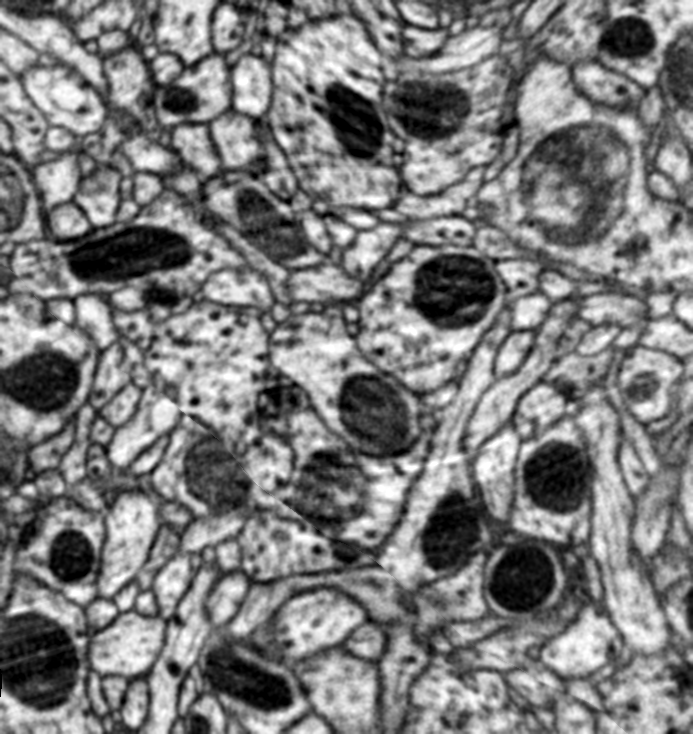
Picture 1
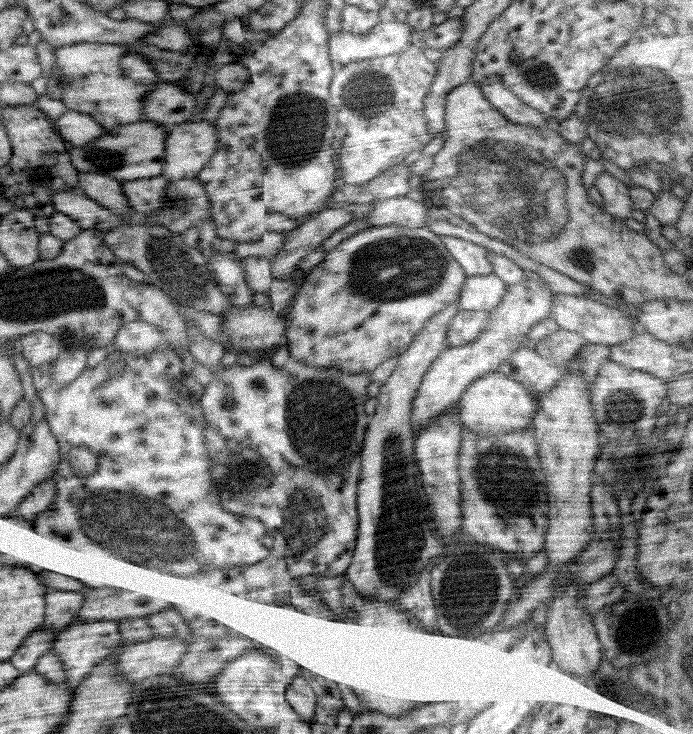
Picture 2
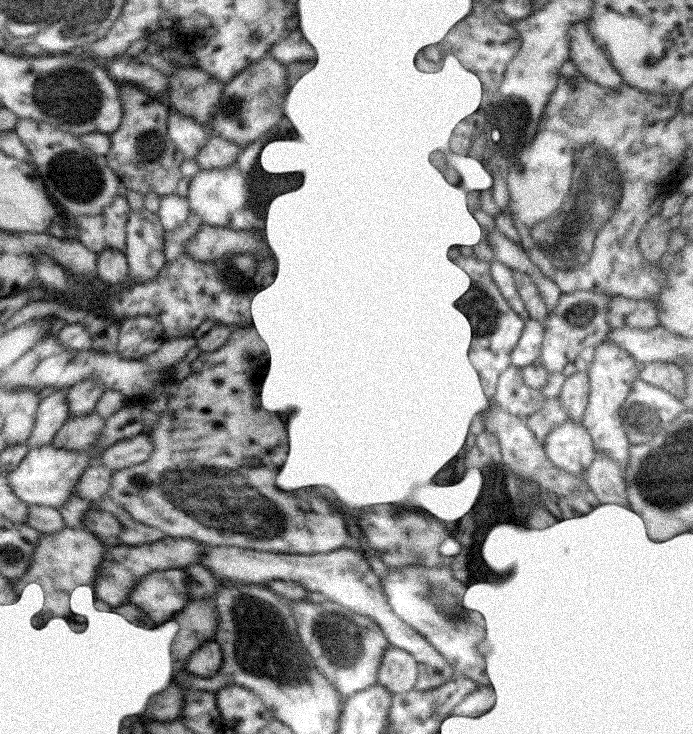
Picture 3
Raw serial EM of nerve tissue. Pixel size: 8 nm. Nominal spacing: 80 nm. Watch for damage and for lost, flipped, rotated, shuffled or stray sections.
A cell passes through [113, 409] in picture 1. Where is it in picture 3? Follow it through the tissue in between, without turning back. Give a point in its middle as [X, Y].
[77, 435]

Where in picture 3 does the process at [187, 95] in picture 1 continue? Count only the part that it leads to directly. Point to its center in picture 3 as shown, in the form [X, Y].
[256, 98]

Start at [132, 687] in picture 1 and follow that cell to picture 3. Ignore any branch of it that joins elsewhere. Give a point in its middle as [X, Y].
[164, 703]

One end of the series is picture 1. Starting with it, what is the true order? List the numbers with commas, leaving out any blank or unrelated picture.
1, 2, 3

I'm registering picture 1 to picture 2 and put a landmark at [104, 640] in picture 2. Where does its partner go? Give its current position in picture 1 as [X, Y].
[186, 582]

